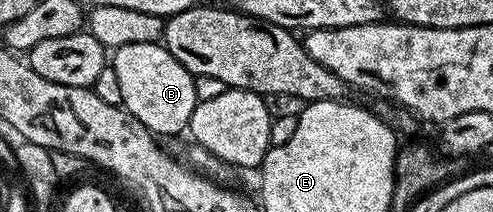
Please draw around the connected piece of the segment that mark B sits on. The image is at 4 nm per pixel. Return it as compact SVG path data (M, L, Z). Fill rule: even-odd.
M130 43L115 50L110 57L110 68L118 75L118 88L122 90L122 106L138 119L153 135L184 133L190 115L196 106L196 78L170 51L160 43Z

